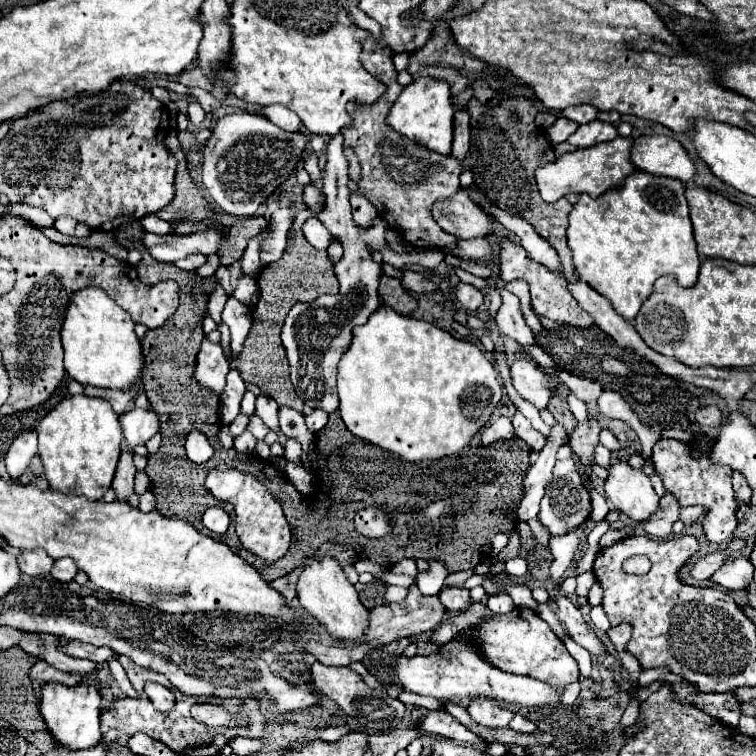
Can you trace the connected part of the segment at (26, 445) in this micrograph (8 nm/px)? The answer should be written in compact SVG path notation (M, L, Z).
M25 431L21 433L9 447L7 455L5 455L5 463L7 463L7 473L17 479L21 477L21 473L27 469L29 461L37 455L37 431Z

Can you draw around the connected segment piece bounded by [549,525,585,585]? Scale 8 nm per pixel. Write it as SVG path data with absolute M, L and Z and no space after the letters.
M581 525L581 529L577 529L577 533L567 533L565 537L551 537L551 553L553 553L553 565L551 565L551 577L553 581L559 585L563 579L563 573L567 571L567 567L573 561L575 549L579 545L579 539L585 531L585 525Z

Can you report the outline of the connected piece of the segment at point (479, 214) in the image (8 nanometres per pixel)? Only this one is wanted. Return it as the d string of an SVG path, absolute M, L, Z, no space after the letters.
M457 191L449 199L435 201L433 217L445 233L459 239L483 237L493 227L493 219L479 205L475 205L465 191Z

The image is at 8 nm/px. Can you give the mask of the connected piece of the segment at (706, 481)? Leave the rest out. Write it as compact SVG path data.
M659 439L653 445L653 463L661 475L661 481L681 507L701 505L705 507L705 535L711 543L725 541L737 527L737 499L731 487L731 469L711 461L707 453L693 457L689 445L675 439Z

